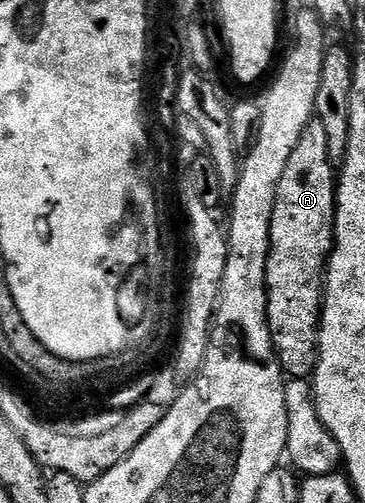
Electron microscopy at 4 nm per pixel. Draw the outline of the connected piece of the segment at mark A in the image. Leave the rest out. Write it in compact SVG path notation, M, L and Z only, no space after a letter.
M314 119L310 121L307 131L303 131L303 139L299 139L299 147L295 147L295 152L291 154L291 159L287 159L287 168L283 170L283 179L279 179L279 191L275 195L275 211L271 219L271 243L269 244L267 275L265 276L265 290L269 296L267 299L267 319L269 320L273 349L277 353L277 362L281 364L282 374L289 379L312 378L313 372L317 369L317 340L321 330L321 302L323 300L325 274L329 264L329 257L333 254L333 227L337 219L337 182L335 162L329 158L327 135L323 128L323 123L319 123Z

